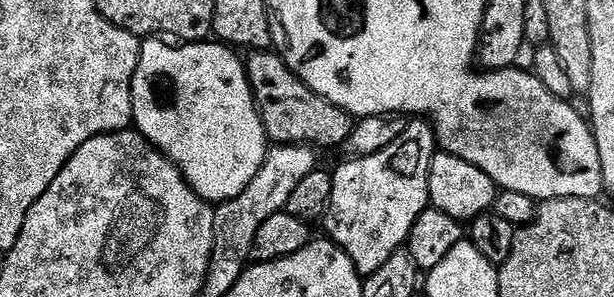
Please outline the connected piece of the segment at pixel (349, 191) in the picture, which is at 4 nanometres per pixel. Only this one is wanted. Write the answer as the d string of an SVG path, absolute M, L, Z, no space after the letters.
M415 117L408 122L405 133L401 133L393 145L385 145L381 153L351 157L348 163L334 168L333 197L325 216L325 235L351 258L360 275L366 277L377 273L377 269L381 269L381 265L406 244L417 217L421 217L429 205L429 169L431 158L436 154L434 126L426 118Z

